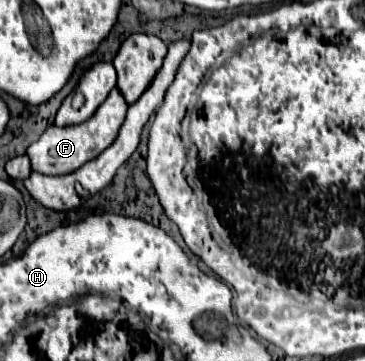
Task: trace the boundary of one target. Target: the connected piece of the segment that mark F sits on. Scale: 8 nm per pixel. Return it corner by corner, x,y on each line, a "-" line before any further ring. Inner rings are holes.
114,87
106,97
106,101
94,111
94,117
90,117
90,121
84,121
82,125
72,125
72,127
50,125
42,133
42,137
36,143
32,143
26,151
26,155
32,161
32,171
46,173
46,175
62,175
62,173
76,171
86,161
100,155
116,139
118,129
126,117
126,109
128,109
126,99
122,97
120,89

